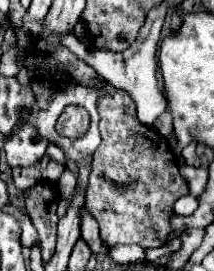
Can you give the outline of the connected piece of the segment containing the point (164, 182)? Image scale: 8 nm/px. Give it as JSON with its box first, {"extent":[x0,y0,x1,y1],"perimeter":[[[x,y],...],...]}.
{"extent":[51,47,187,247],"perimeter":[[[57,47],[51,55],[63,63],[70,75],[83,85],[101,87],[97,99],[101,145],[93,155],[93,171],[87,187],[87,211],[99,223],[101,241],[111,247],[119,243],[137,243],[141,247],[163,247],[167,233],[173,231],[169,203],[171,193],[177,197],[187,195],[187,185],[179,175],[179,167],[171,145],[165,137],[157,135],[153,127],[143,125],[135,115],[135,103],[125,91],[109,87],[87,63],[75,57],[67,47]]]}

